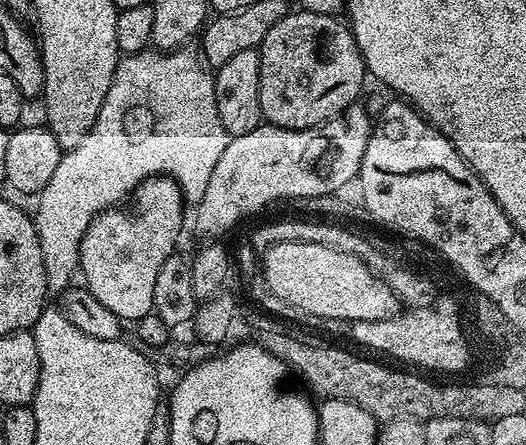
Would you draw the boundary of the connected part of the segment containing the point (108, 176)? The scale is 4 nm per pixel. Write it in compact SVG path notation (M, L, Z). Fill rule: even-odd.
M145 51L143 53L121 56L116 63L116 74L110 83L110 91L106 91L106 99L102 103L102 111L98 111L98 119L94 119L94 127L90 127L86 139L82 139L82 143L78 143L78 147L67 150L61 156L54 175L50 175L50 183L46 183L46 187L35 198L36 213L34 212L34 220L36 222L36 234L38 235L38 243L42 247L42 263L46 272L48 272L48 284L53 290L63 291L69 288L72 281L70 280L72 272L75 274L80 268L80 244L96 214L119 206L121 204L120 200L124 196L125 200L129 195L135 193L137 187L144 182L146 177L155 177L157 175L174 177L177 183L180 184L181 191L184 192L185 202L188 203L198 203L202 199L202 195L206 195L206 187L210 184L210 175L213 174L214 167L218 164L218 159L222 159L222 151L226 151L230 138L227 131L222 127L222 119L218 119L216 83L213 74L205 68L201 58L195 52L193 52L194 54L184 52Z

